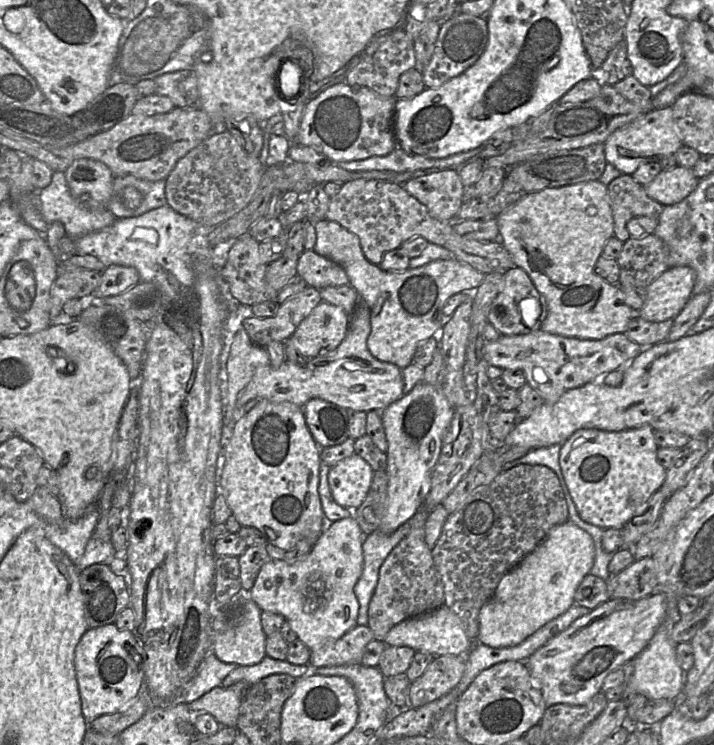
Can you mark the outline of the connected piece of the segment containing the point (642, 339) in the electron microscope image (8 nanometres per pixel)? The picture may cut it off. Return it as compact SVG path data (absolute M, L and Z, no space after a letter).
M635 313L624 334L642 348L648 348L665 341L673 323L674 319L668 319L663 322L650 322Z

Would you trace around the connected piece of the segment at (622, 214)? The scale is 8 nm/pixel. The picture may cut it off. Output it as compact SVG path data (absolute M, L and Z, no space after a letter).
M621 174L608 186L608 200L614 222L614 236L625 243L630 239L627 223L640 216L658 216L664 206L647 195L645 186L629 174Z

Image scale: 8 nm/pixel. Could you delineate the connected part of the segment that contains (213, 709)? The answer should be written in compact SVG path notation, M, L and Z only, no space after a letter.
M238 682L228 687L218 686L187 703L191 711L207 712L221 727L237 727L238 714L244 695L249 688L247 683Z

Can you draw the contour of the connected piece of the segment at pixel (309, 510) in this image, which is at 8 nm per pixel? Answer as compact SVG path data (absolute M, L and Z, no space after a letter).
M265 399L259 400L251 410L235 422L232 436L223 450L225 462L220 481L218 483L218 488L219 491L225 495L226 503L231 510L231 514L236 518L241 526L256 528L263 533L268 543L281 550L289 550L294 547L297 541L301 538L318 539L326 530L327 522L332 522L327 520L322 510L318 493L321 447L316 443L306 426L303 407L295 405L291 402L271 402Z

